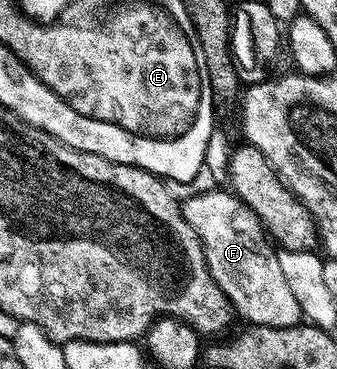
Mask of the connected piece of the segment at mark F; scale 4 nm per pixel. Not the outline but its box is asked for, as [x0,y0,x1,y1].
[182,189,301,327]

